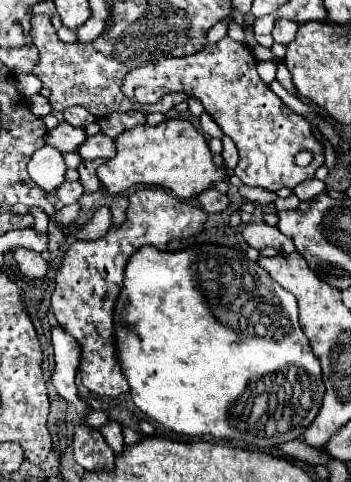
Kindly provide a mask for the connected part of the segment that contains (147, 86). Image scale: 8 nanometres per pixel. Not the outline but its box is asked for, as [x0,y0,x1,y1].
[124,37,324,191]

